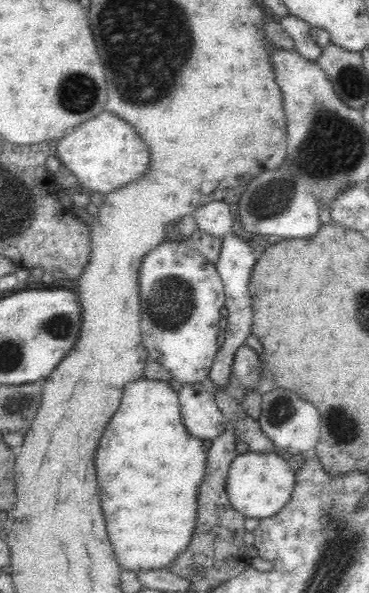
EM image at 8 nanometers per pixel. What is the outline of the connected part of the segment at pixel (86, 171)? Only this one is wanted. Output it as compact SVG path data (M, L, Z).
M102 111L94 119L88 119L60 140L53 143L53 154L66 170L78 178L86 192L110 193L138 179L148 169L148 147L138 139L136 131L116 115Z

